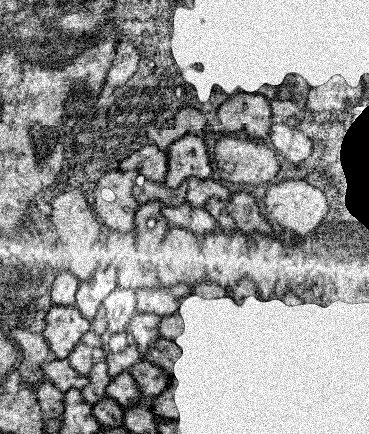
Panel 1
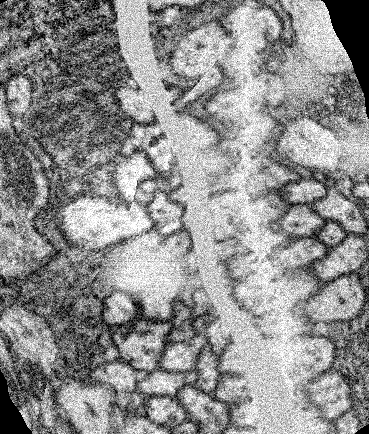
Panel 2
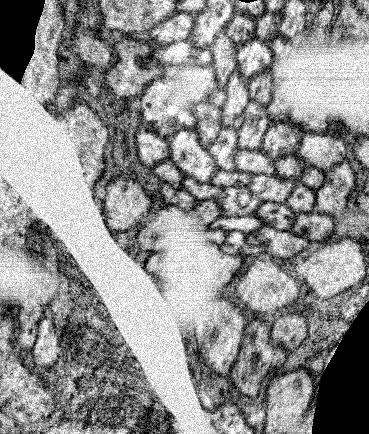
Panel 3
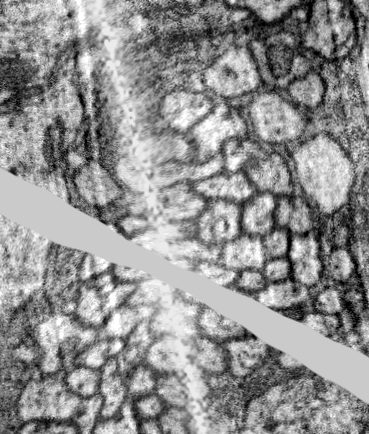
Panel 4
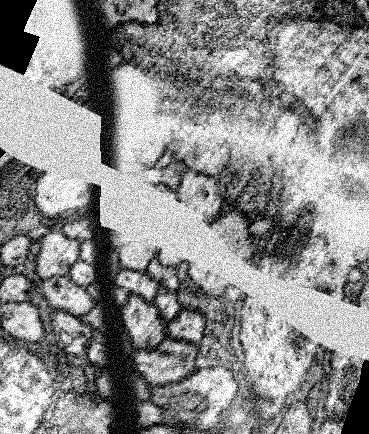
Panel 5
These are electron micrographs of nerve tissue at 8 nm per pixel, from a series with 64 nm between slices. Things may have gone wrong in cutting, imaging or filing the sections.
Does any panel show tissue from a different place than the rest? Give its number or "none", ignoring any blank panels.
none

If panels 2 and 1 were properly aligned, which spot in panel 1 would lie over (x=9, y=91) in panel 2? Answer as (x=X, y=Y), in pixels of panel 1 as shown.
(x=114, y=65)

